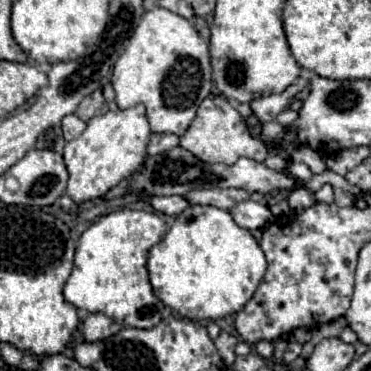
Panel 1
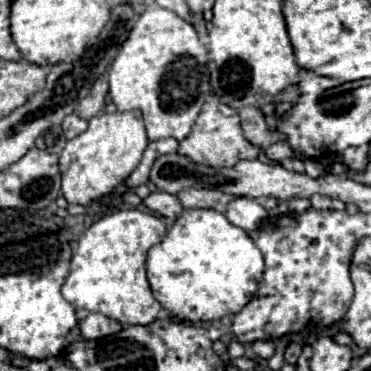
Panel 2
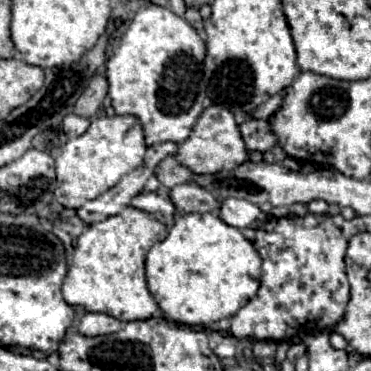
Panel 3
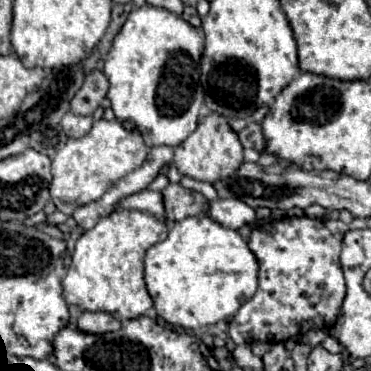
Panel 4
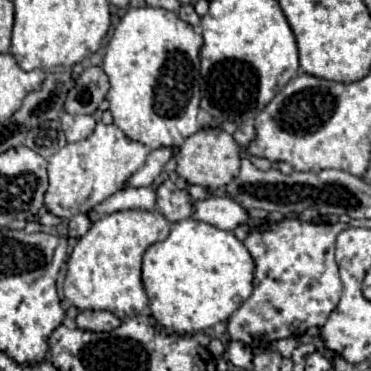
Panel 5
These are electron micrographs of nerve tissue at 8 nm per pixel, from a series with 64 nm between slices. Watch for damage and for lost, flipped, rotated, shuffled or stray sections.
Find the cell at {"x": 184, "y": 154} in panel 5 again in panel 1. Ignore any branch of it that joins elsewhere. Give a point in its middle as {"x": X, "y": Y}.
{"x": 218, "y": 136}

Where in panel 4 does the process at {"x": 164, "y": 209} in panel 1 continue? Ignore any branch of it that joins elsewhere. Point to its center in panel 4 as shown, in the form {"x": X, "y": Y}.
{"x": 151, "y": 201}

